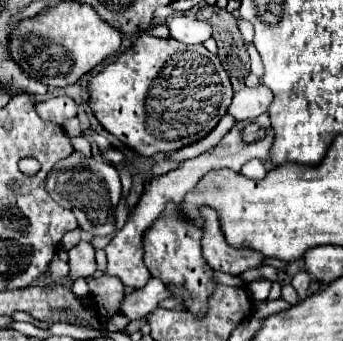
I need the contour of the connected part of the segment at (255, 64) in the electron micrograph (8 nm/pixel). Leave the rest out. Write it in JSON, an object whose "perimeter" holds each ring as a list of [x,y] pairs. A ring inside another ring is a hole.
{"perimeter":[[[247,45],[247,51],[249,51],[249,55],[251,55],[251,73],[255,73],[257,77],[263,77],[263,63],[261,63],[259,53],[255,51],[253,45]]]}

